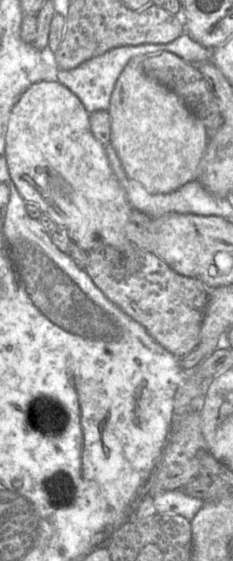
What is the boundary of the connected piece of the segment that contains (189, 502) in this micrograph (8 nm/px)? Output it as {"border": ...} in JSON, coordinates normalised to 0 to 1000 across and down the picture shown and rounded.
{"border":[[[773,872],[678,877],[652,888],[674,914],[777,918],[811,930],[880,898],[871,889],[807,884]]]}

